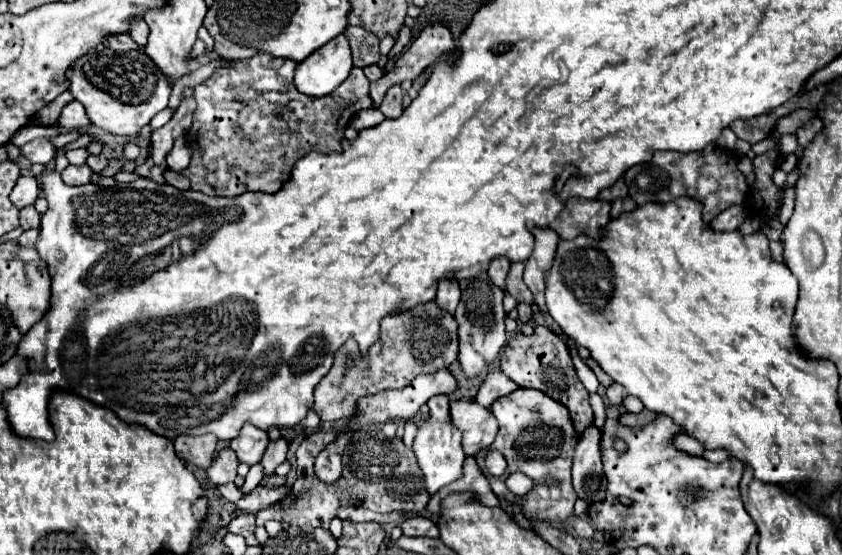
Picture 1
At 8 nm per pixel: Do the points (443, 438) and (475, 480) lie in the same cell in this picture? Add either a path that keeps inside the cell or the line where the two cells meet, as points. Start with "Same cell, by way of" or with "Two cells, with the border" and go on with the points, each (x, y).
Two cells, with the border (430, 496), (433, 496), (439, 489), (450, 485), (453, 481), (457, 481), (457, 479), (463, 476), (463, 465), (466, 456)

